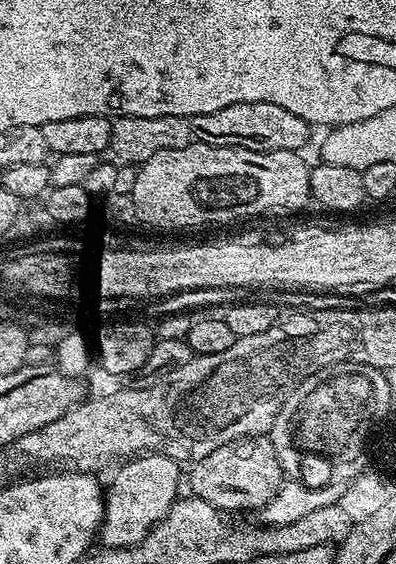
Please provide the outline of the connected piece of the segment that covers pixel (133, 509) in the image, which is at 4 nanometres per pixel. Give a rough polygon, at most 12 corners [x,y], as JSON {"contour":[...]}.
{"contour":[[174,459],[124,462],[104,490],[103,547],[140,543],[178,496]]}

